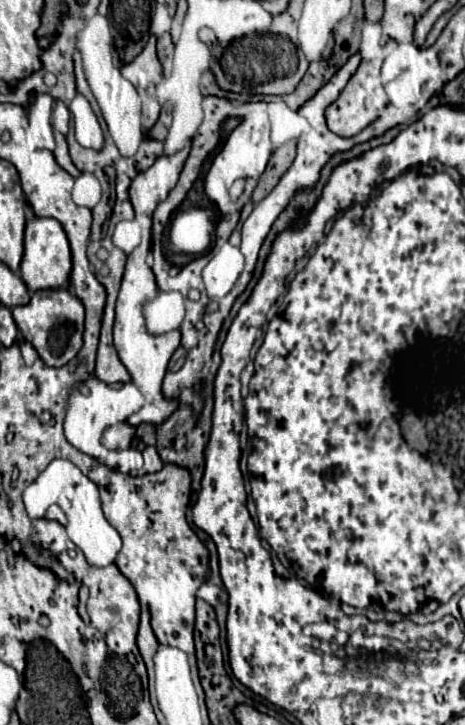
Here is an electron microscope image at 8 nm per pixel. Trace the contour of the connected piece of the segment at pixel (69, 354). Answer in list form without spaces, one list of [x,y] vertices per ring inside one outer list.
[[[65,287],[61,289],[47,289],[47,291],[35,291],[31,295],[29,305],[13,307],[13,319],[25,337],[29,341],[39,357],[51,365],[51,367],[63,367],[69,363],[77,351],[83,345],[83,305],[81,301]]]

